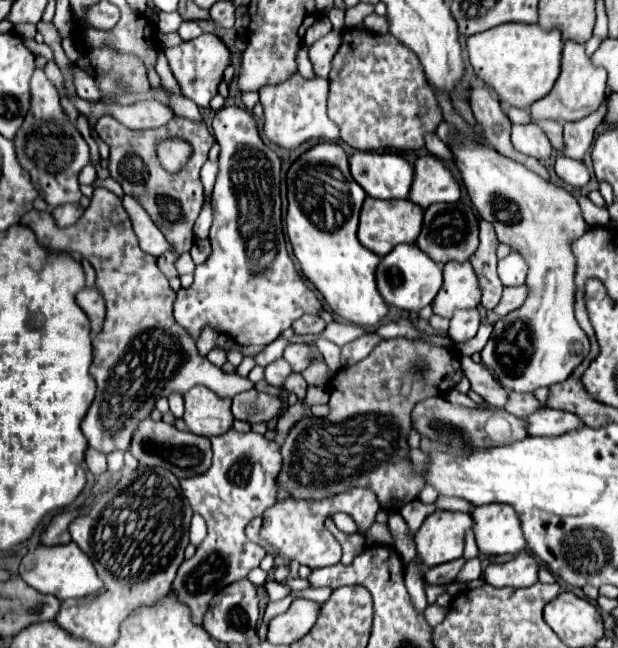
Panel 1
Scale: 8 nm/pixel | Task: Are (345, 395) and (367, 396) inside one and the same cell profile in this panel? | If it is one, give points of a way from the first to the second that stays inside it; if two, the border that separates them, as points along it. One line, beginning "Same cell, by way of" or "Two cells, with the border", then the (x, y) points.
Same cell, by way of (365, 404)

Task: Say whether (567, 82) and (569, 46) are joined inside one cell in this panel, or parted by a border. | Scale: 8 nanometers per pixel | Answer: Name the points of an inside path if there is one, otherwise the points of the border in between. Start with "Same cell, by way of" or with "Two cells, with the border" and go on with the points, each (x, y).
Same cell, by way of (569, 64)

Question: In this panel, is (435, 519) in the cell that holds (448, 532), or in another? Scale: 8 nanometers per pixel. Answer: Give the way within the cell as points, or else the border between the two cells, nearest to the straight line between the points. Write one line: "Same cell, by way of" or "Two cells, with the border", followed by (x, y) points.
Same cell, by way of (436, 527)

